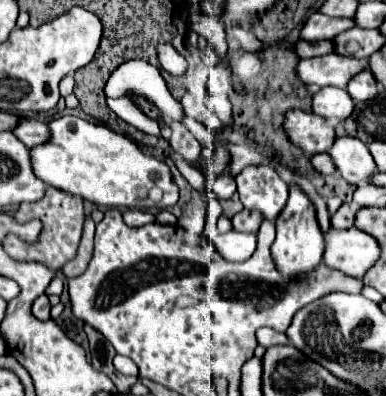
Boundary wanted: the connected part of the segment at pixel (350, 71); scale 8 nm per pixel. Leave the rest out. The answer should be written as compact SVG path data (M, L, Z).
M326 54L310 60L300 60L298 76L312 88L324 88L324 86L346 88L348 80L352 80L358 72L366 68L368 60L358 60L340 54Z

